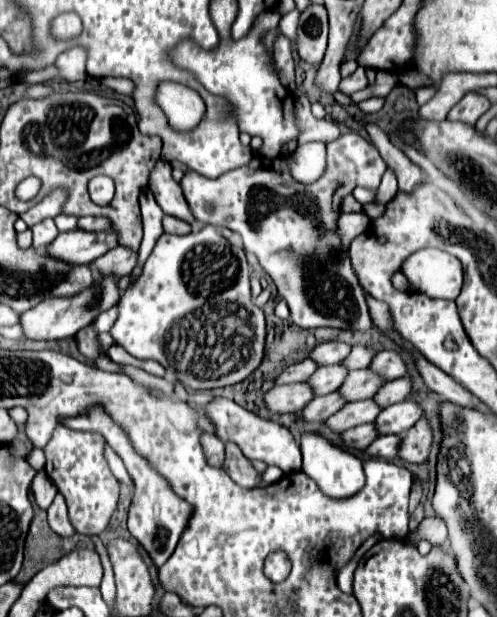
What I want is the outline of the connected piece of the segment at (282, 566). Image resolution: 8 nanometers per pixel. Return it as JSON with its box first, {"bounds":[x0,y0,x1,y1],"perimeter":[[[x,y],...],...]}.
{"bounds":[264,551,292,583],"perimeter":[[[280,551],[270,553],[268,559],[266,559],[266,565],[264,565],[264,573],[266,573],[266,575],[270,577],[270,581],[274,581],[274,583],[284,581],[284,579],[288,577],[290,569],[292,569],[292,563],[288,561],[288,555],[286,555],[286,553],[280,553]]]}

